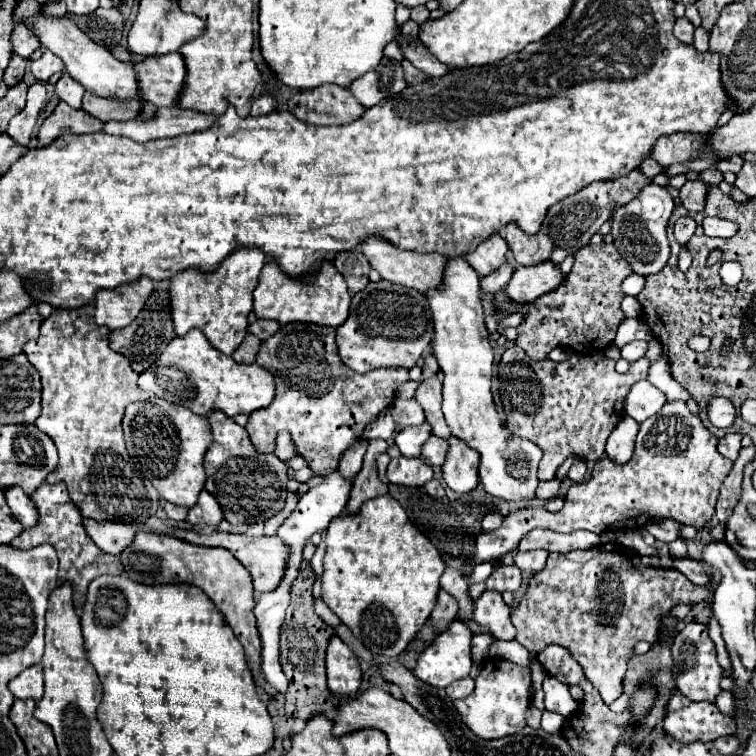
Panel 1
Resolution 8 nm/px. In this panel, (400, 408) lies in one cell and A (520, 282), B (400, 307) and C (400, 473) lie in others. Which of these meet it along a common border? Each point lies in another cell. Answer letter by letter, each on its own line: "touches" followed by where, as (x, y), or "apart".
A: apart
B: apart
C: apart

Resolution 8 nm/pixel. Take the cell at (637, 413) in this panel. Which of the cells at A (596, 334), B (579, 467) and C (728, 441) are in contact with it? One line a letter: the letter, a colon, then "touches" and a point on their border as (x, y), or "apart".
A: apart
B: apart
C: apart

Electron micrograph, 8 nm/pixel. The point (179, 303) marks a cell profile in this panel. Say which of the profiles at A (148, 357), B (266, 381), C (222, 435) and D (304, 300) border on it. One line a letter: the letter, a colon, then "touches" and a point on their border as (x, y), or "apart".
A: touches (170, 313)
B: touches (207, 340)
C: apart
D: touches (256, 284)

